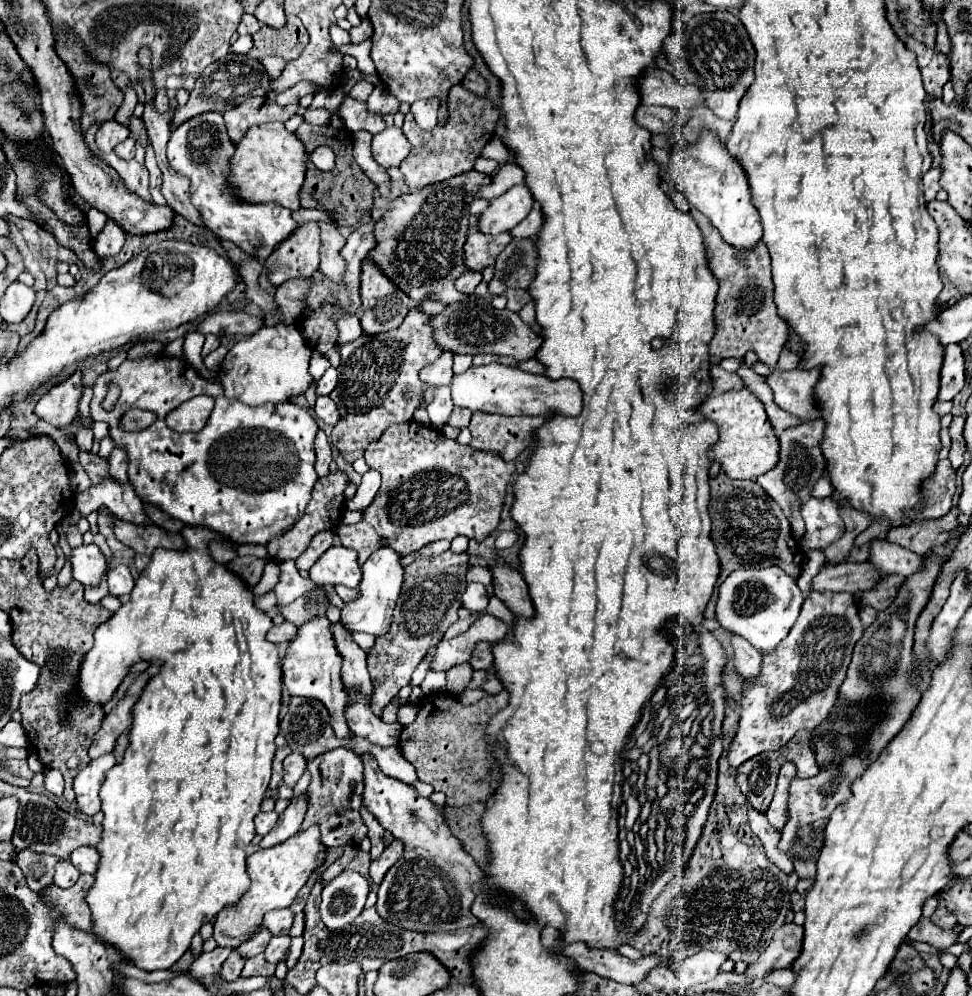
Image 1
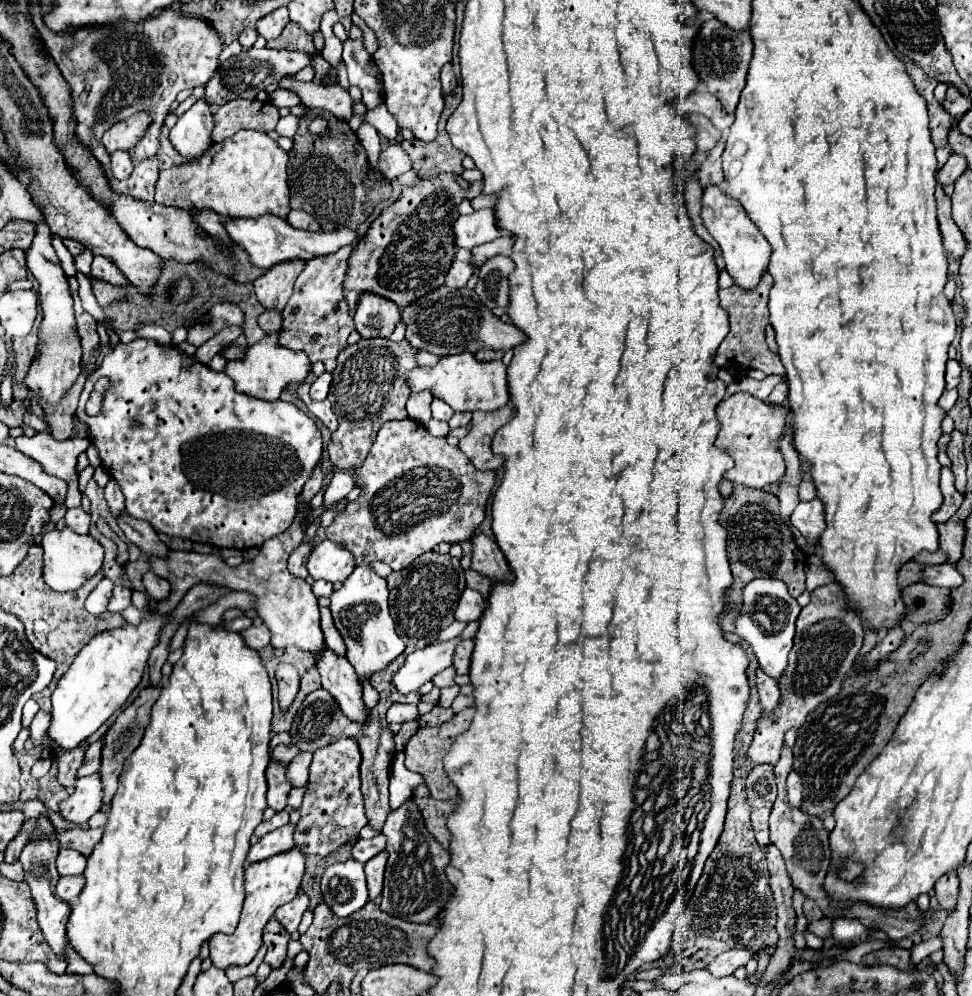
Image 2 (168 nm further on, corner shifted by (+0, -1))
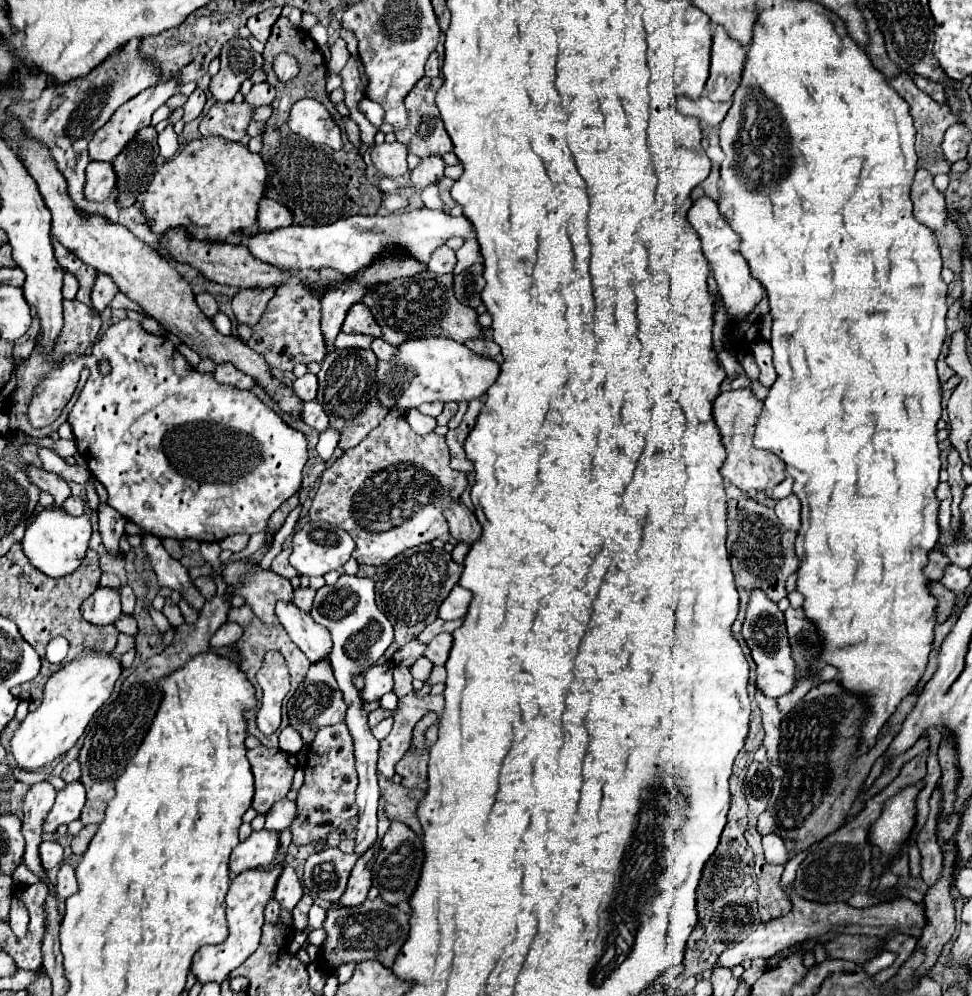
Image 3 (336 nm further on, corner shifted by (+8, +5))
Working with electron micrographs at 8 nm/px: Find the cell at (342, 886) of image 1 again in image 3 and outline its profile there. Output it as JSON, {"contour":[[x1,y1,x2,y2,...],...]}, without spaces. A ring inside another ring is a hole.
{"contour":[[338,848,312,854,304,864,304,888,316,898,336,904,342,898,342,890,346,890,356,860,358,854,344,854]]}

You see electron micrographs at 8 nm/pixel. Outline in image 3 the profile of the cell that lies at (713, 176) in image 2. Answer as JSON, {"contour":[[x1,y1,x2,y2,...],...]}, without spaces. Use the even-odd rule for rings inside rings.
{"contour":[[714,164,712,166,712,170,710,170,710,174,708,174,708,178,704,180,704,182,700,182,694,190,692,190,692,200,696,200,696,198,700,198,700,196,710,196,710,198,714,198,714,200,718,200,718,188,716,188,716,184,718,184,718,164]]}

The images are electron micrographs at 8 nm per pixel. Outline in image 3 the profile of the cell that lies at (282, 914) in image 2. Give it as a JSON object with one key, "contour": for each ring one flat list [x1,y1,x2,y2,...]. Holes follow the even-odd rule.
{"contour":[[284,866,280,878,278,878,278,884,276,884,276,892,274,892,274,900,278,900,278,904,284,908,284,910,294,910,294,906,300,902,304,894,304,888,294,872,292,866]]}

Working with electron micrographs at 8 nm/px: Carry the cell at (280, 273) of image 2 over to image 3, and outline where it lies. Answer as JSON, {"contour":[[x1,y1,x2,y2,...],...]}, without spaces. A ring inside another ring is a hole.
{"contour":[[238,290,238,294,232,300,232,310,238,322,254,326,258,318,262,318,270,298,274,296,272,290]]}

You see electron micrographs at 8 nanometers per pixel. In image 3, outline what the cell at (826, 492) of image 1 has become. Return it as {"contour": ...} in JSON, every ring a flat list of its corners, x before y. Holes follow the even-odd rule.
{"contour":[[786,476,786,478,770,492,770,496,772,496,772,498,778,498,778,500,780,500,780,498,786,498,786,496,792,492,792,486,794,486,794,478,792,478,792,476]]}

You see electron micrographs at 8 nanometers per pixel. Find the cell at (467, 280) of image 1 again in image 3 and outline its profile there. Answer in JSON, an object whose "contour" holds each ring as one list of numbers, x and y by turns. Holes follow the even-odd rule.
{"contour":[[440,246,434,250,430,262,428,262,428,270,442,276,442,274,450,274,454,272,454,262,456,262,456,254,454,250,450,250,448,246]]}

